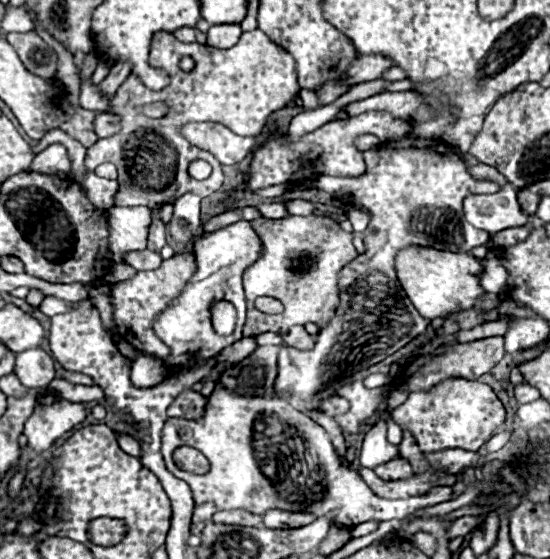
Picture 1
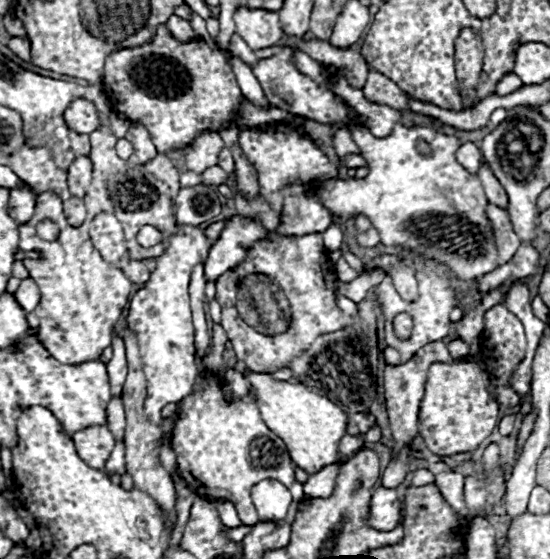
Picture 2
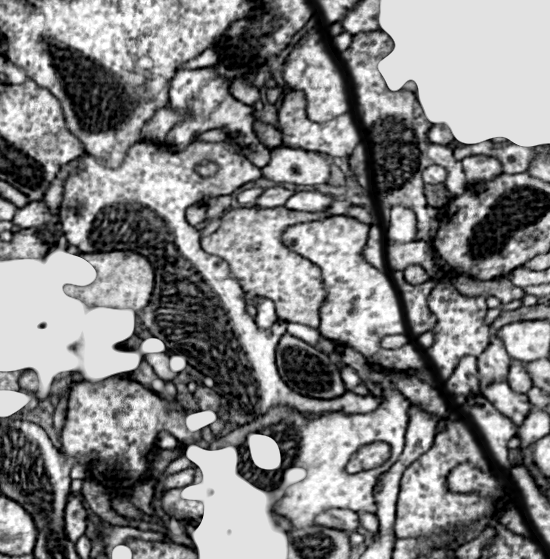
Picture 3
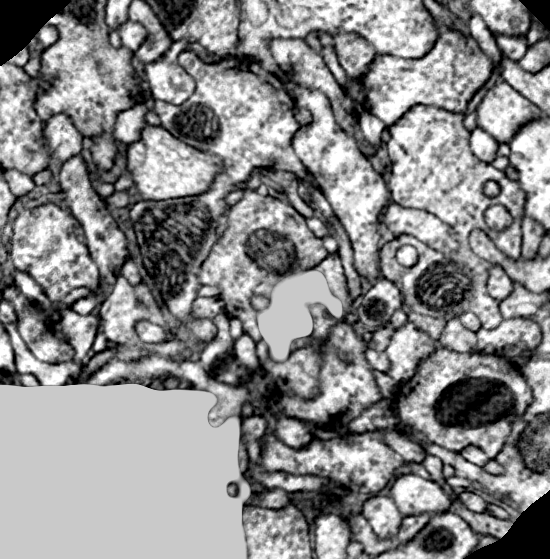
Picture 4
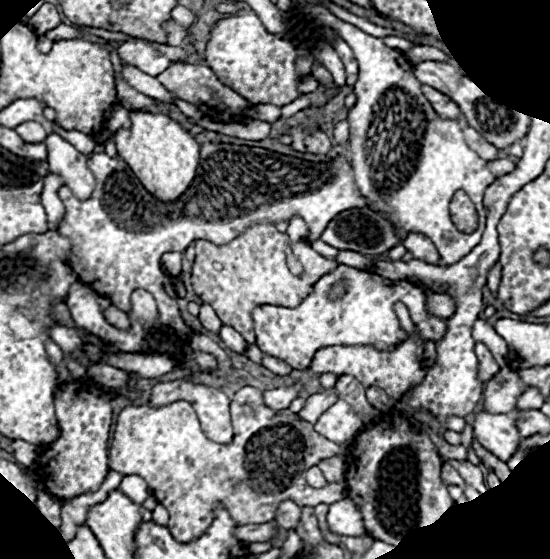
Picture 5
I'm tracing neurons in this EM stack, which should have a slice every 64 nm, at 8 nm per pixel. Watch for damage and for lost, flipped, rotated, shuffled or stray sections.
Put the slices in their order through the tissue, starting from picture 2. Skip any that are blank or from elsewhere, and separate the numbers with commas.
2, 4, 1, 5, 3

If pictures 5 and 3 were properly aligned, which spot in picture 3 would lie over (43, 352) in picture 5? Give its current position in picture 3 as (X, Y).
(171, 59)

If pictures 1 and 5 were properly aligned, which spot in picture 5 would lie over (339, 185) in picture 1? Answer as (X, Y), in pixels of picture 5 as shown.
(163, 300)

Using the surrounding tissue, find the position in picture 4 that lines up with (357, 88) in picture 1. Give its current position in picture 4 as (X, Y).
(351, 86)

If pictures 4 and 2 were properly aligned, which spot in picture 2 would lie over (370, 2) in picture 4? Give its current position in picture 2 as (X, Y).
(56, 477)

